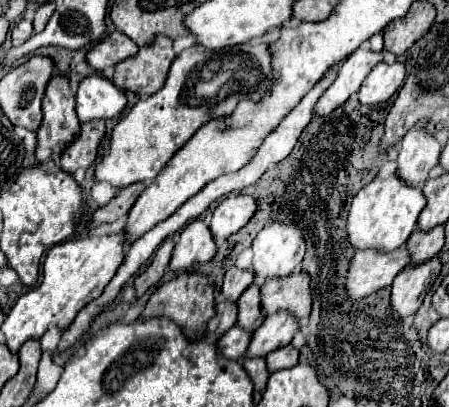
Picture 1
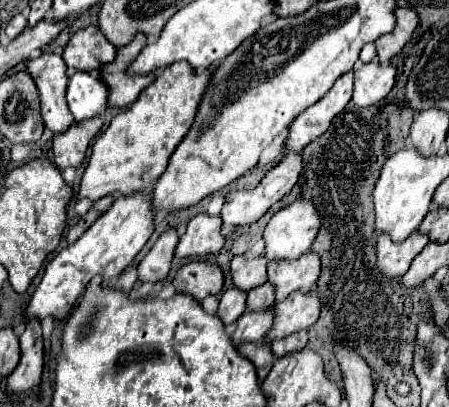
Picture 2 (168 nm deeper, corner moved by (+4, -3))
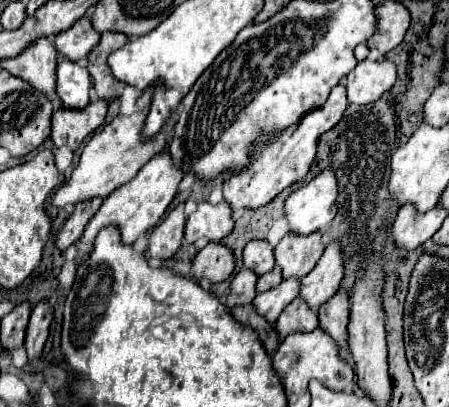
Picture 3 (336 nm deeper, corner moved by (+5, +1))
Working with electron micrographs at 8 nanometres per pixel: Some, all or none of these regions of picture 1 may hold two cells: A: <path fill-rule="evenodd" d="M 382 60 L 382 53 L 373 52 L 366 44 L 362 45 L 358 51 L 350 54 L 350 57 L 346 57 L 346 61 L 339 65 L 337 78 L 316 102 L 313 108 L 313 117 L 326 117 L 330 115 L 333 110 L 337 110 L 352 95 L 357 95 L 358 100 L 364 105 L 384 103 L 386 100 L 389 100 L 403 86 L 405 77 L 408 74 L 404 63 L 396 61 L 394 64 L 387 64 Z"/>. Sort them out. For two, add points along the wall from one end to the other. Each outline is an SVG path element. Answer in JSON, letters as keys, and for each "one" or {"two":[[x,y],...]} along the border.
{"A":{"two":[[382,61],[365,76],[356,92],[357,94]]}}

